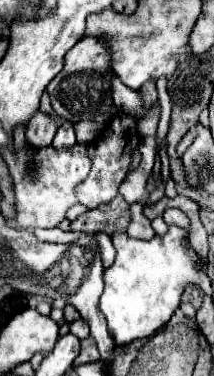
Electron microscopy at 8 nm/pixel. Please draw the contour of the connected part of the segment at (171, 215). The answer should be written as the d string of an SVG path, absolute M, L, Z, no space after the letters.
M170 207L170 209L164 211L162 217L164 217L164 221L166 221L168 225L182 225L184 229L190 229L190 221L188 221L188 217L186 217L180 209Z

